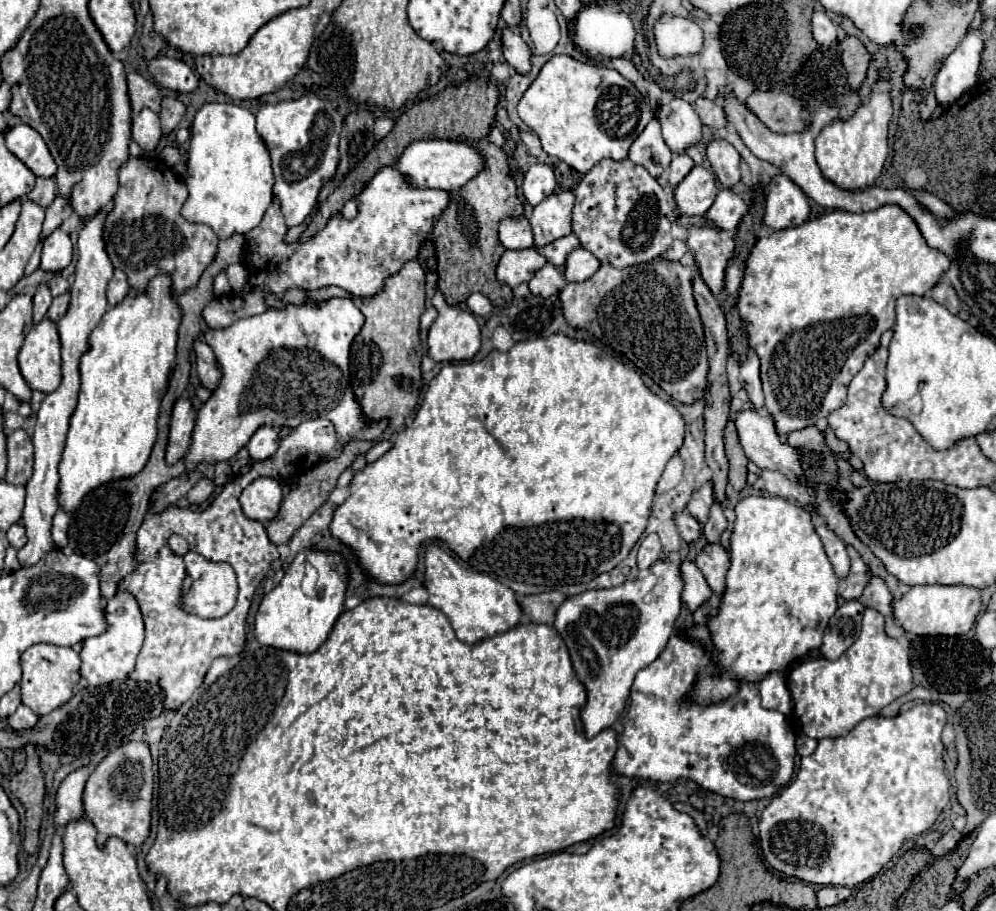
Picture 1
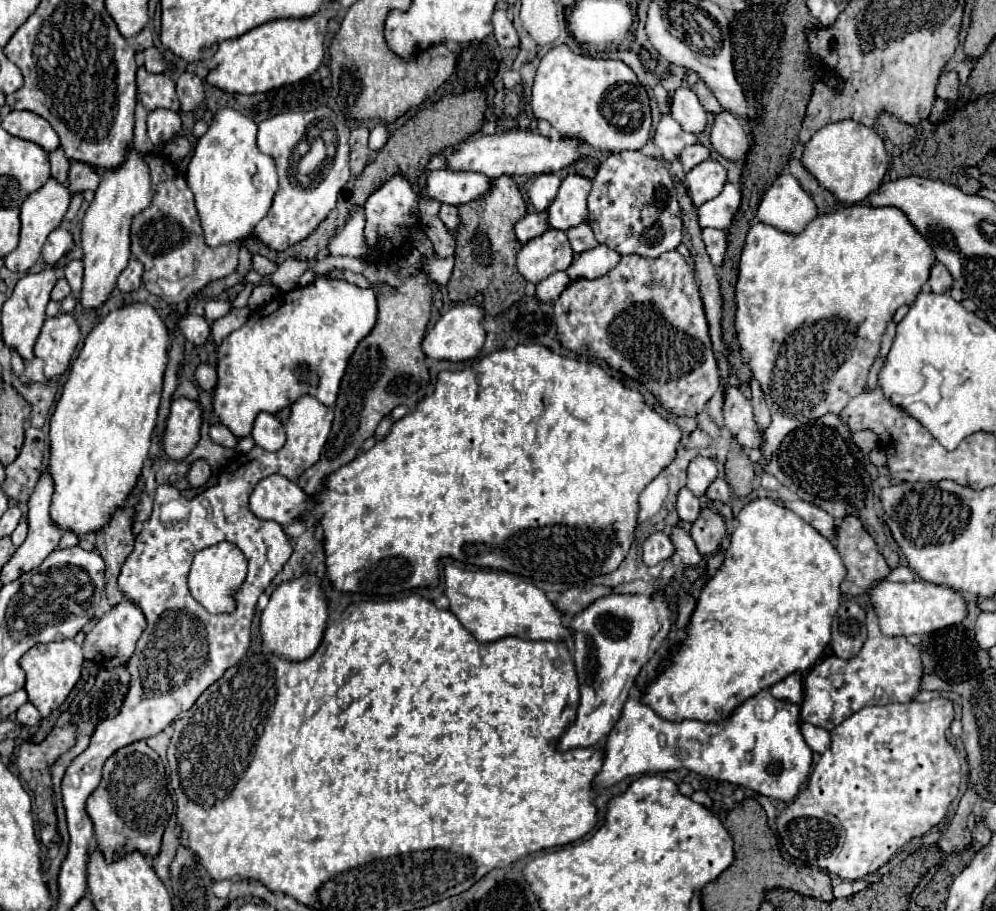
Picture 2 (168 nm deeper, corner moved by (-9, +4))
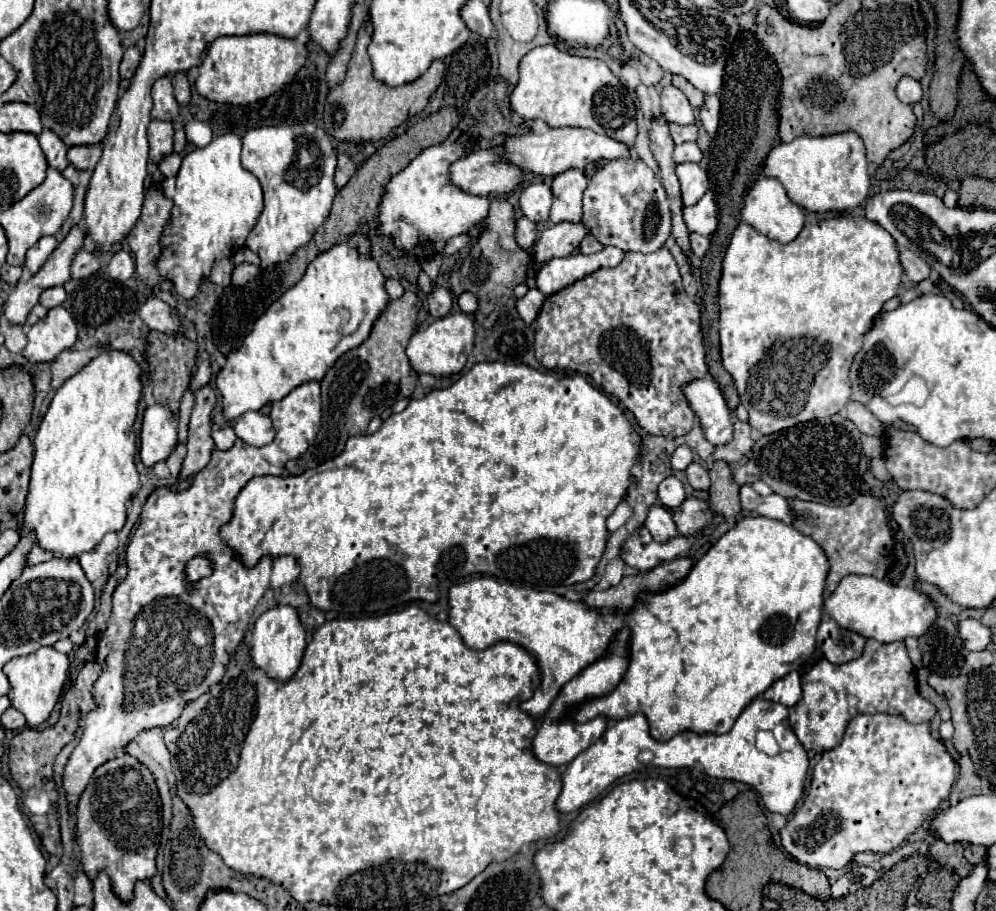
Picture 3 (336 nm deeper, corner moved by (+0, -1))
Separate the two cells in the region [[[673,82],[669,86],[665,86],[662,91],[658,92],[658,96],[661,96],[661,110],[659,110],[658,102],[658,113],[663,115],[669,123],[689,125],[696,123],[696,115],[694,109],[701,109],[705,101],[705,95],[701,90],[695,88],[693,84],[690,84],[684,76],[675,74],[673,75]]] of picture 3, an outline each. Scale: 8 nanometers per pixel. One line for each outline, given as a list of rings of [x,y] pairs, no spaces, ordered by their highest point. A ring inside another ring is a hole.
[[[675,74],[673,75],[672,84],[675,85],[676,88],[679,88],[687,99],[689,99],[689,103],[691,104],[693,109],[701,109],[705,101],[705,95],[701,90],[695,88],[693,84],[690,84],[688,80],[684,76]]]
[[[675,85],[665,86],[658,92],[658,96],[661,96],[661,110],[658,102],[658,113],[663,115],[669,123],[681,125],[696,123],[696,115],[689,99]]]

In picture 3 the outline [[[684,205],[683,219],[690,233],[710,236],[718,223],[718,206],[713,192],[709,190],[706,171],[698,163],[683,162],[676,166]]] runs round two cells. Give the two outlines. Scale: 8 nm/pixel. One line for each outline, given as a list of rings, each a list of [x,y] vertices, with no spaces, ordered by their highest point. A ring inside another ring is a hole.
[[[683,162],[676,166],[676,176],[680,183],[681,199],[684,206],[697,204],[709,191],[706,171],[698,163]]]
[[[710,190],[697,204],[684,206],[682,211],[683,219],[690,233],[710,236],[715,232],[718,223],[718,206]]]

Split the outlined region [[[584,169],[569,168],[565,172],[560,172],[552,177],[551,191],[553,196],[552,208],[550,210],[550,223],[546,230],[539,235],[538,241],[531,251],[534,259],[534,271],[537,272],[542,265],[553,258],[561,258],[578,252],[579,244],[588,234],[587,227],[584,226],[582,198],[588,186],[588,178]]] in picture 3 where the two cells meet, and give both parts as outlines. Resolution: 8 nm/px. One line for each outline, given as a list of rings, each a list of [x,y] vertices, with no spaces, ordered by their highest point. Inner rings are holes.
[[[569,168],[552,177],[553,196],[550,223],[581,222],[583,219],[582,198],[588,186],[584,169]]]
[[[563,221],[559,224],[549,223],[546,230],[539,235],[531,251],[534,259],[534,271],[553,258],[561,258],[578,252],[579,244],[588,234],[583,222]]]

